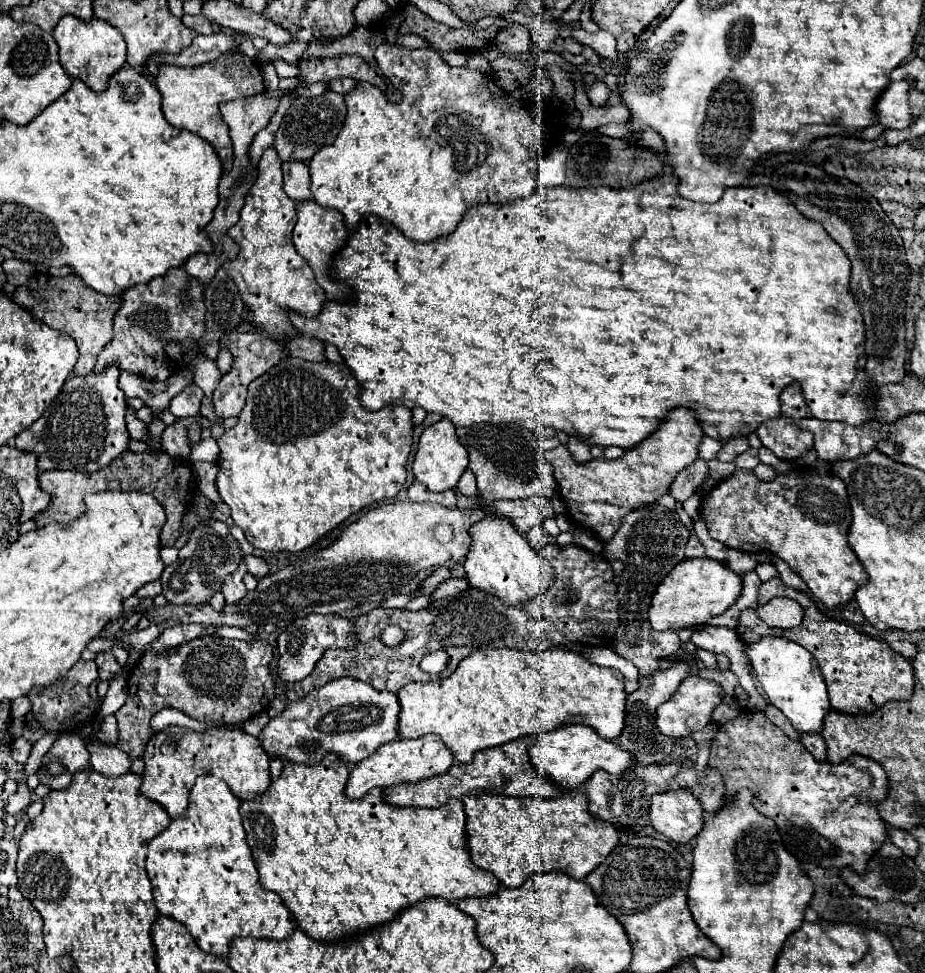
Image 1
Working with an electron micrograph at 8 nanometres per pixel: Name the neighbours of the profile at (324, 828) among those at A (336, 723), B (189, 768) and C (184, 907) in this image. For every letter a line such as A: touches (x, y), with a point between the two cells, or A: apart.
A: touches (321, 761)
B: touches (257, 795)
C: touches (257, 871)

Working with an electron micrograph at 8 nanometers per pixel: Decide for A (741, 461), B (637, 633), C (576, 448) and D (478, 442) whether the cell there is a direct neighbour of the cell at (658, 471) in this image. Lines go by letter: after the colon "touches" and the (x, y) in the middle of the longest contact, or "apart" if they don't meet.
A: apart
B: touches (624, 516)
C: touches (574, 458)
D: touches (552, 472)

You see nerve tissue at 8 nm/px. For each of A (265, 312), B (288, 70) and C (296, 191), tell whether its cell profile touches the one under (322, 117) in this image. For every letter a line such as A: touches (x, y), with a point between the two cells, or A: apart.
A: touches (277, 153)
B: apart
C: touches (295, 160)

